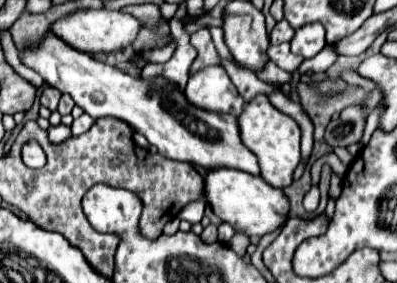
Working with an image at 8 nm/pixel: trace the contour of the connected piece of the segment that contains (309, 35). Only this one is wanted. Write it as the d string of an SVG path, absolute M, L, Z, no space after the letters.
M307 23L305 27L299 27L295 31L295 39L291 41L291 51L295 55L309 59L317 55L325 45L327 45L325 29L321 27L321 23Z

